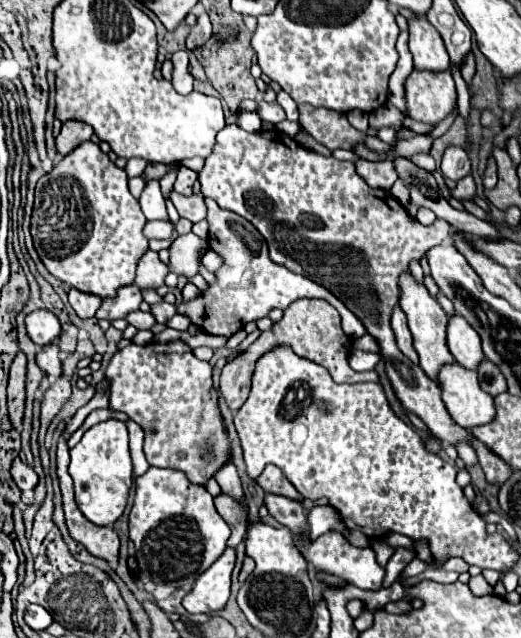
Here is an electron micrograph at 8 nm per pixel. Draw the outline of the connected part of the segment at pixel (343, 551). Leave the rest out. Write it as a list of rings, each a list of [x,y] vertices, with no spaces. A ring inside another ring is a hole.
[[[329,531],[321,535],[321,539],[315,539],[313,543],[307,543],[307,545],[301,545],[295,537],[295,545],[299,547],[299,551],[303,553],[303,557],[315,565],[317,571],[325,573],[325,575],[335,575],[335,577],[341,577],[343,581],[355,585],[355,583],[361,583],[363,589],[373,589],[377,591],[379,587],[379,581],[385,579],[385,569],[377,563],[375,559],[375,551],[371,547],[355,547],[351,545],[341,533],[335,533],[335,531]]]

